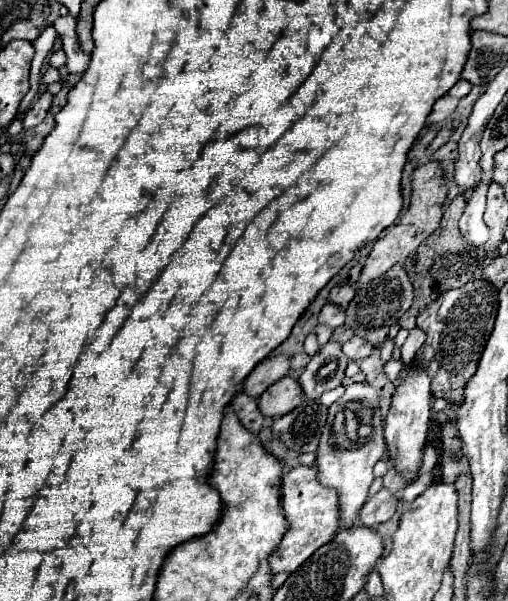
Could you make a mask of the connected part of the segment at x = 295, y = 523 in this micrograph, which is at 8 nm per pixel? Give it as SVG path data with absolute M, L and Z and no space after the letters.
M297 466L283 476L281 500L283 500L283 512L287 518L287 532L281 544L273 550L273 556L269 556L271 574L295 572L317 548L327 544L339 530L337 492L321 486L315 480L315 474L317 474L317 466Z

